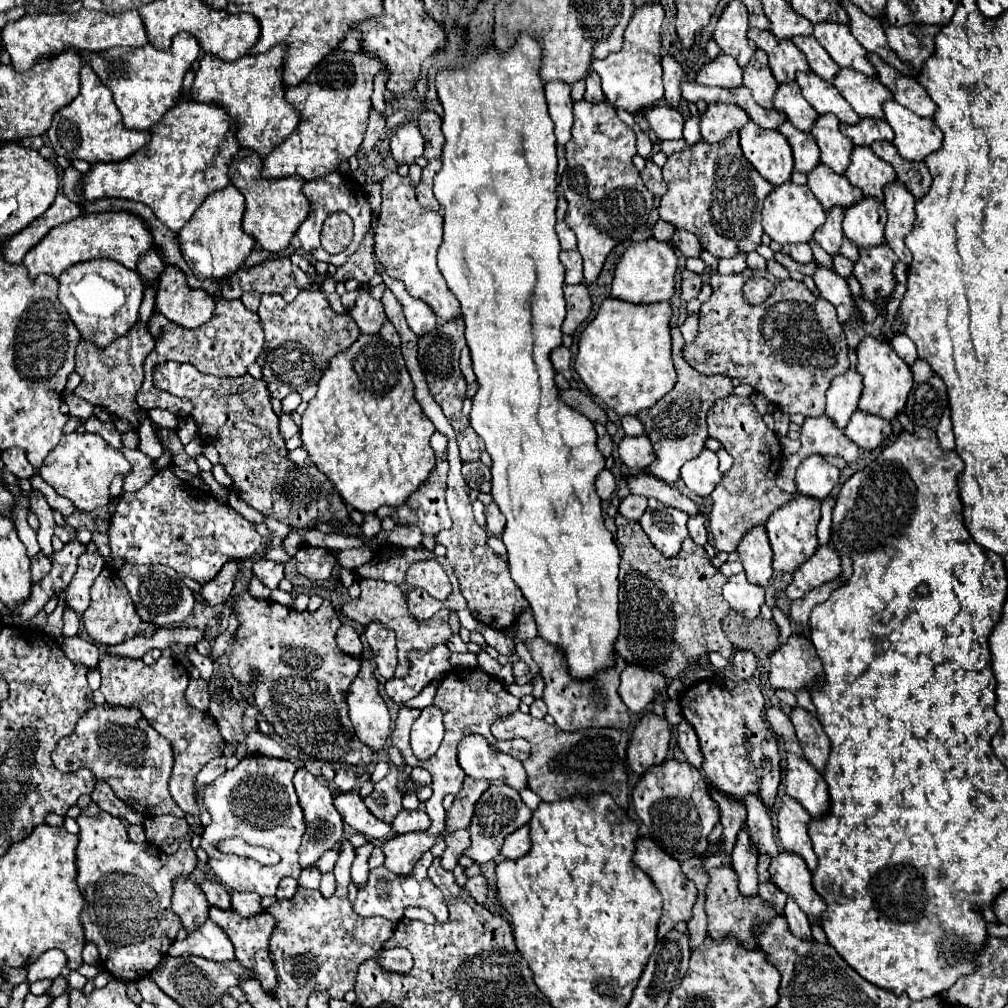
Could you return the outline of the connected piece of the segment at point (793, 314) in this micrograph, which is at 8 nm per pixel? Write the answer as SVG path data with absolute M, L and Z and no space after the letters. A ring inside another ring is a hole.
M745 269L735 275L711 273L711 297L699 311L699 335L693 343L685 343L683 359L703 375L723 373L749 383L763 393L783 413L801 413L819 417L825 413L825 393L833 377L849 369L847 341L835 307L815 297L803 283L793 279L781 281L767 269ZM751 277L765 277L775 285L775 293L767 303L747 305L741 289Z

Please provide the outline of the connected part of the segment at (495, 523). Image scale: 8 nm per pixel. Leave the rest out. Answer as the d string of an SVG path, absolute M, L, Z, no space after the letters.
M489 503L487 507L485 507L485 517L487 517L487 531L491 533L491 535L495 535L495 537L501 537L501 533L503 533L503 527L505 527L505 519L503 519L503 513L499 511L499 507L497 507L497 503Z

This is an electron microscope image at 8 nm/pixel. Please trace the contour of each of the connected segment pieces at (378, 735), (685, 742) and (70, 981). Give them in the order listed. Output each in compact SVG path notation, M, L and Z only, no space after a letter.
M361 661L361 671L347 691L347 705L359 741L373 751L381 751L391 733L391 719L389 709L379 695L379 683L373 671L375 667L371 661Z
M685 719L677 725L677 745L679 745L679 749L683 751L687 763L691 763L693 767L701 769L703 755L701 755L701 751L699 751L699 741L697 741L697 735L695 735L693 727L691 727Z
M71 971L66 977L68 987L66 993L69 993L73 988L82 989L87 982L87 978L79 974L77 971Z

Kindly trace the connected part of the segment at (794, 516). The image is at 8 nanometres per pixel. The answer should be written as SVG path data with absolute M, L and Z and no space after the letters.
M795 493L795 499L781 505L771 519L767 519L765 527L769 533L769 541L773 547L773 569L779 573L793 573L801 563L805 563L817 549L817 523L821 517L821 501L815 497L807 497Z

